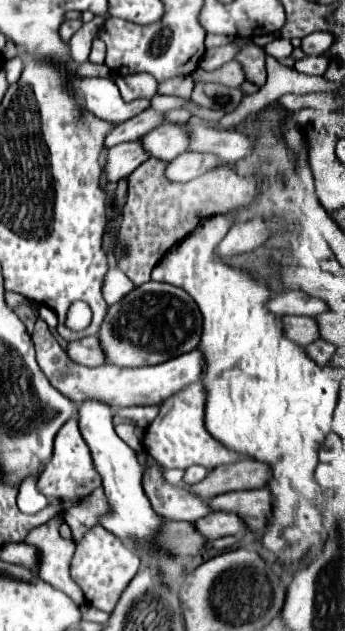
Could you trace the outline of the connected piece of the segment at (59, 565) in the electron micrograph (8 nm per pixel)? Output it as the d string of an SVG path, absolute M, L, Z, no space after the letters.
M63 501L59 515L53 517L51 521L47 521L47 525L32 529L25 542L35 545L35 549L39 549L39 579L43 579L49 585L53 585L55 589L71 595L71 599L77 605L83 605L85 603L83 591L69 577L69 563L71 563L71 557L75 551L75 543L67 541L59 535L59 527L64 521L66 511L71 506L70 501Z

